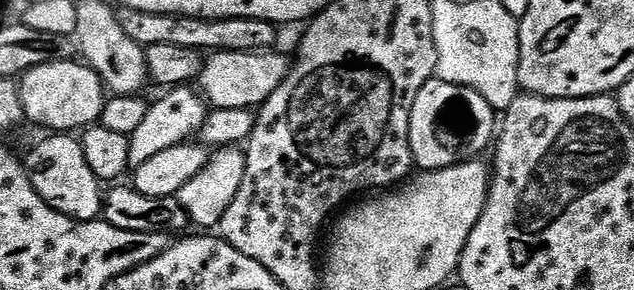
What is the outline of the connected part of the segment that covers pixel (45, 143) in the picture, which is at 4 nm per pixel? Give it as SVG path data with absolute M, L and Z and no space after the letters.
M46 135L46 138L24 157L26 174L40 199L74 221L96 221L102 217L104 189L92 175L88 159L84 159L82 142L74 135Z

